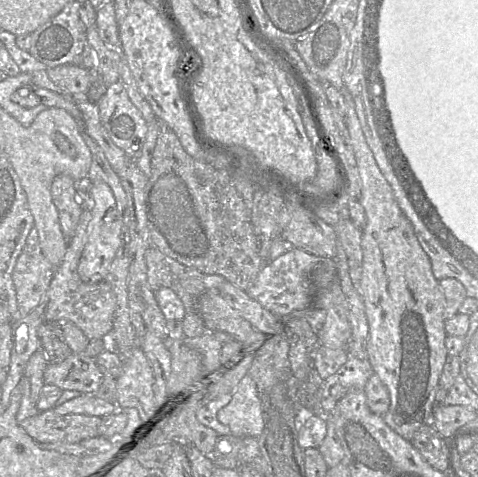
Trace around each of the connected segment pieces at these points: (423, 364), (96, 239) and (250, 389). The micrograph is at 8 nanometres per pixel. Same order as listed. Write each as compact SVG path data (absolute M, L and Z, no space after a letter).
M342 90L345 101L345 123L354 149L360 177L361 204L366 215L362 229L362 274L361 296L368 321L368 361L381 382L388 390L390 406L383 415L385 423L404 439L411 441L414 434L424 425L430 424L434 401L440 389L439 380L448 358L445 346L444 309L445 296L439 281L433 275L431 262L421 247L412 224L400 209L393 191L381 173L365 140L350 93Z
M103 181L92 182L86 192L86 202L91 210L92 218L77 270L83 282L96 283L105 280L110 264L121 245L124 217L117 207L110 186Z
M251 378L243 379L229 404L218 413L217 419L239 440L261 435L264 427L261 401Z

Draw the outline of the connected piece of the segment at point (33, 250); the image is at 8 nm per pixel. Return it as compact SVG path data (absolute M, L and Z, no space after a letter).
M33 227L12 273L18 304L17 316L26 316L40 303L55 270L42 253L37 230Z

